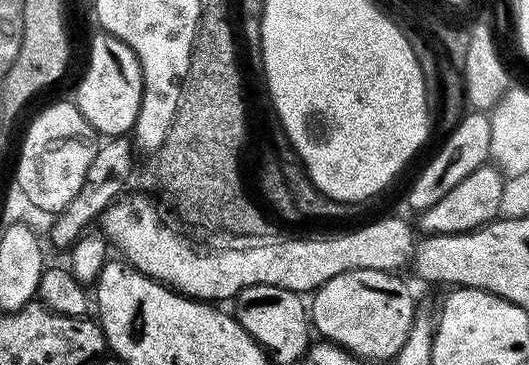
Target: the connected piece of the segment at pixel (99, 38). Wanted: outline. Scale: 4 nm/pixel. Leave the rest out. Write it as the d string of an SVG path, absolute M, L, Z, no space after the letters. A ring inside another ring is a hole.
M106 32L96 33L90 43L88 63L76 89L74 104L93 132L108 139L116 139L131 132L136 123L144 94L144 76L141 64L128 44Z

